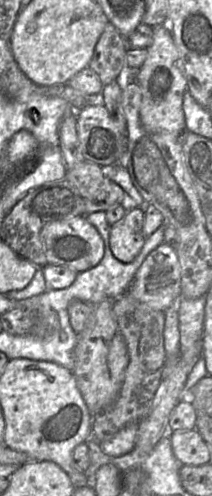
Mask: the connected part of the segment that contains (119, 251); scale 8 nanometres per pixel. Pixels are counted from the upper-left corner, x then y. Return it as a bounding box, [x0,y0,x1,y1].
[109,208,146,263]

